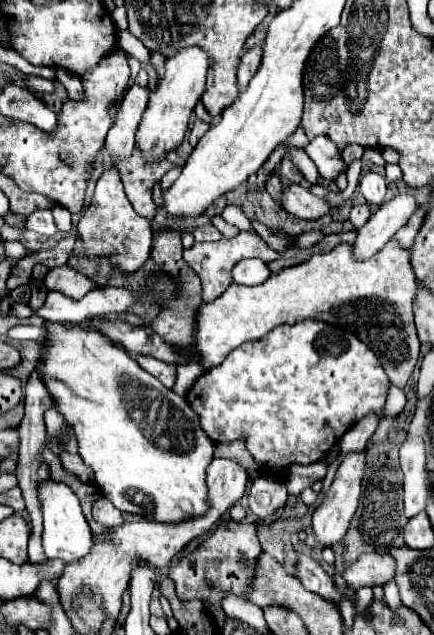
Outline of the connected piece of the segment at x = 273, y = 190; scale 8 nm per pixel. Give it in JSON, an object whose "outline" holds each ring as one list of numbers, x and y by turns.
{"outline":[[273,175,273,177,267,181,265,189,267,189,267,193,275,199,275,203,281,203,281,195,279,195,279,193,281,193,285,187,283,187,283,181,281,181,277,175]]}

